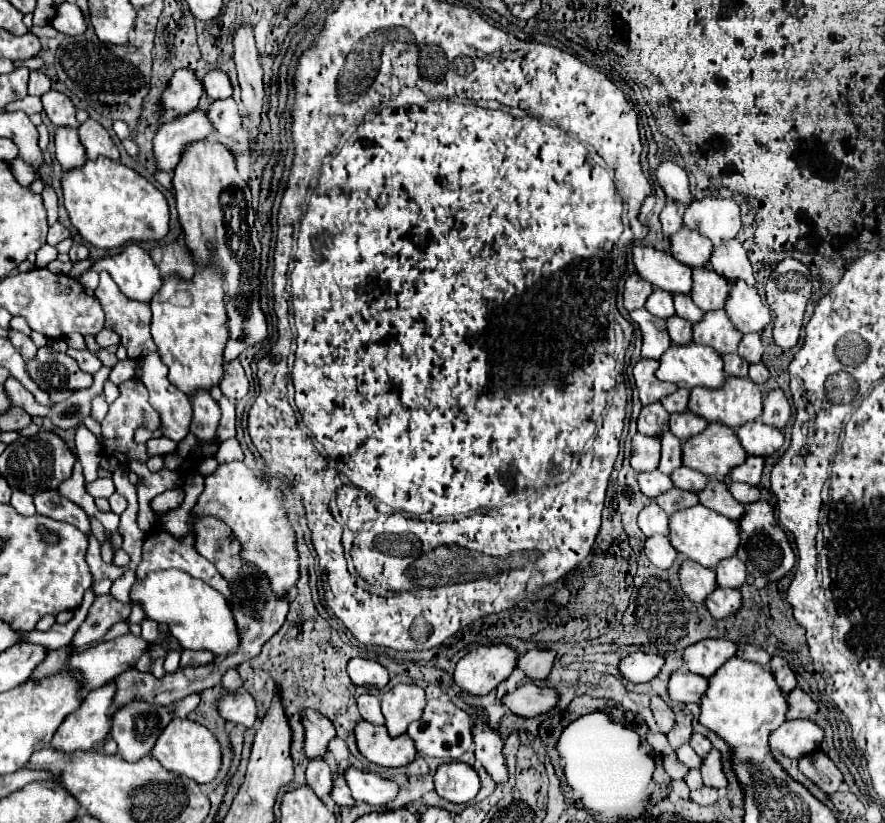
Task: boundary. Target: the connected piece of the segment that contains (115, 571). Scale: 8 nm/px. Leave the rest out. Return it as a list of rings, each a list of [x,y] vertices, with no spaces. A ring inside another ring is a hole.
[[[94,535],[88,537],[88,555],[86,555],[86,563],[90,565],[90,571],[92,571],[92,579],[94,581],[102,581],[102,579],[110,579],[110,581],[116,581],[118,577],[122,577],[126,573],[126,569],[120,569],[116,565],[108,565],[102,561],[100,557],[100,543],[96,541]]]

